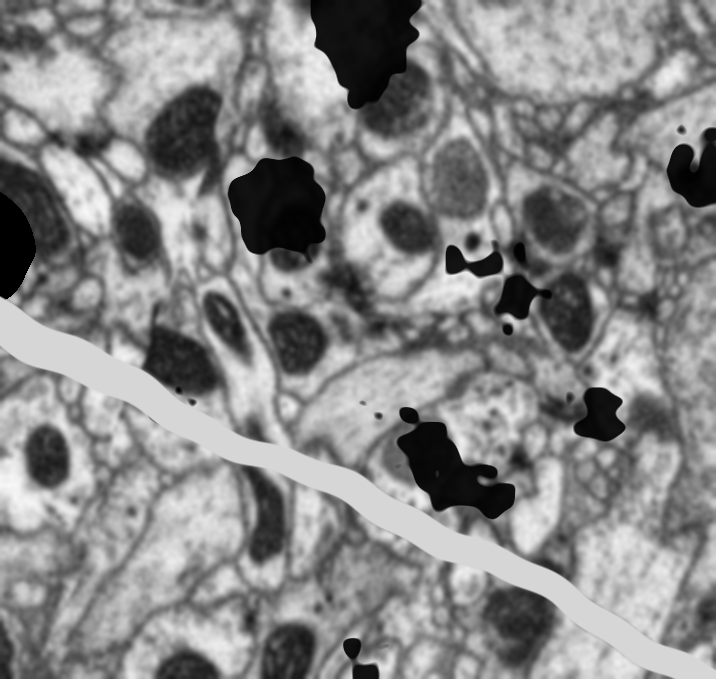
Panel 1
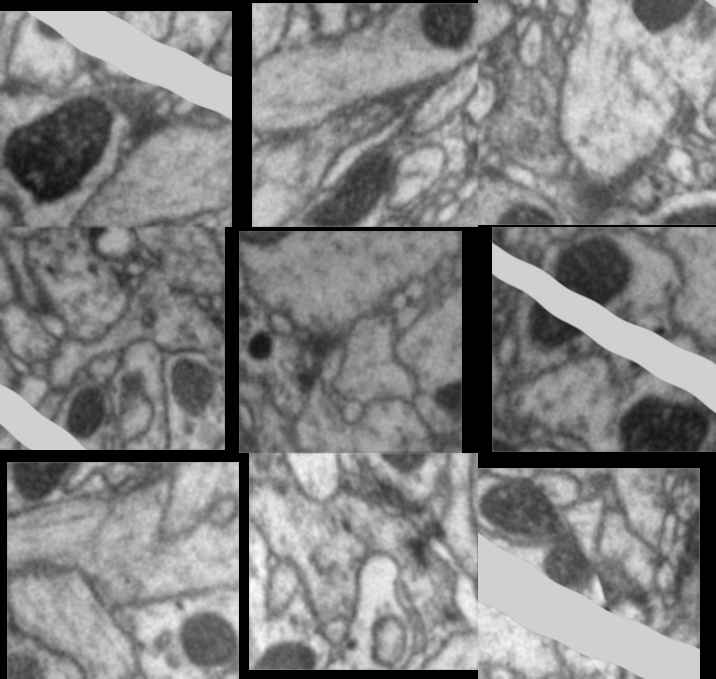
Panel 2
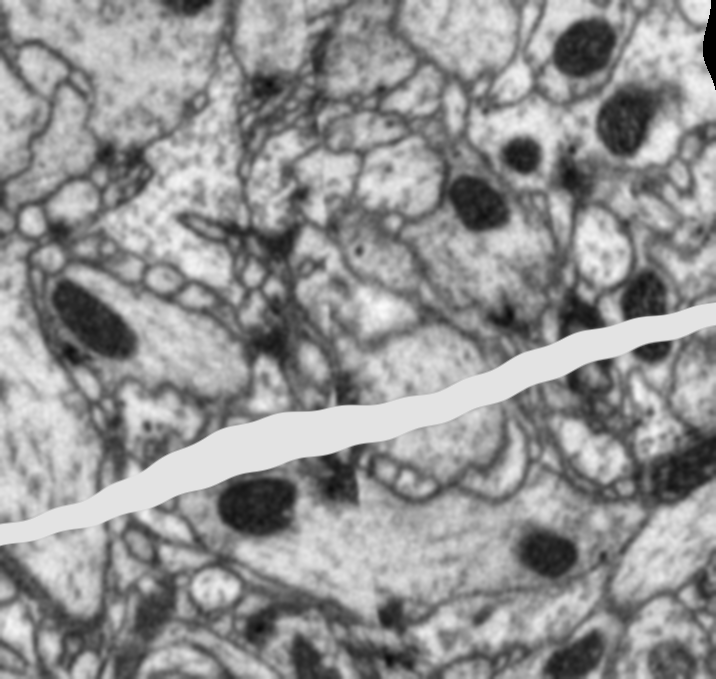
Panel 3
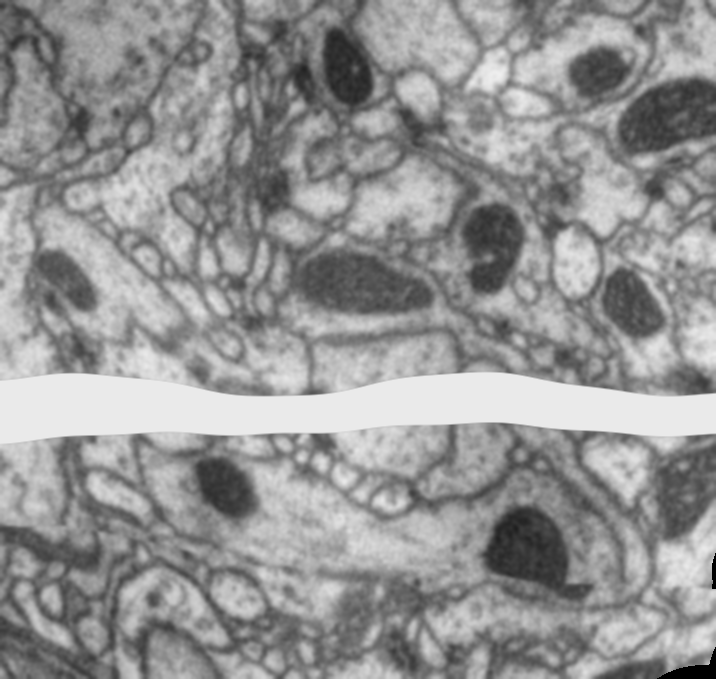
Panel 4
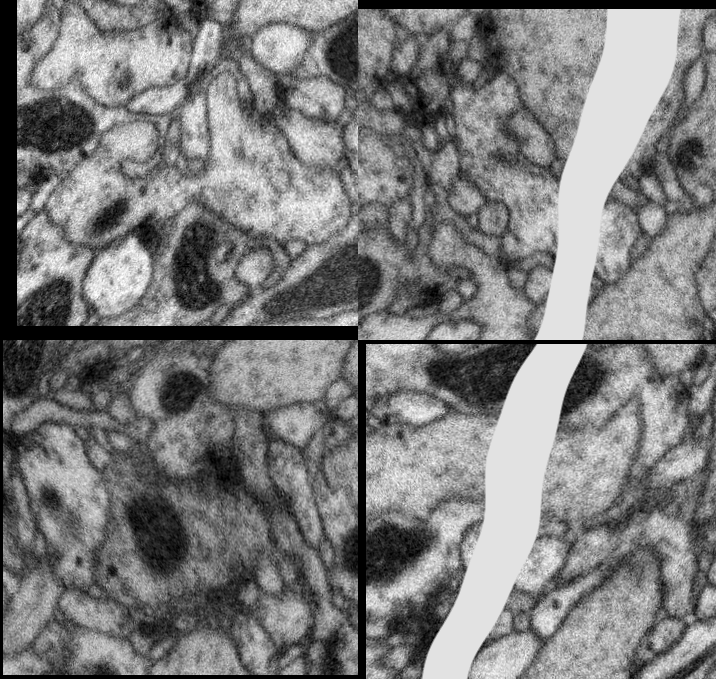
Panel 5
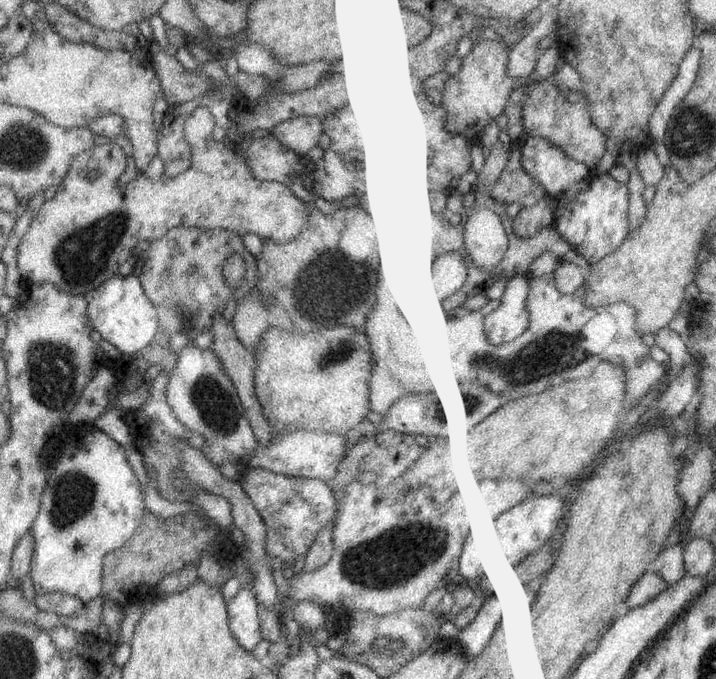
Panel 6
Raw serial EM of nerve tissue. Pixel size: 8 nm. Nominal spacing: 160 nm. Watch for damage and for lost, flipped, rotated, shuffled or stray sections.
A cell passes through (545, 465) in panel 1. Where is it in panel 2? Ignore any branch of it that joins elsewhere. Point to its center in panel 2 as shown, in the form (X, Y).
(530, 50)

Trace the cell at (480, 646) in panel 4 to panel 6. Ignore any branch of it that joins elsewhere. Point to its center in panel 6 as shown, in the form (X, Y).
(244, 620)

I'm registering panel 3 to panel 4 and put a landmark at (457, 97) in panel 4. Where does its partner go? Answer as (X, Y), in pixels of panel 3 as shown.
(479, 67)

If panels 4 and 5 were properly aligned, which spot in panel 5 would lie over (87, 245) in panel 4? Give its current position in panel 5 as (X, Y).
(643, 293)

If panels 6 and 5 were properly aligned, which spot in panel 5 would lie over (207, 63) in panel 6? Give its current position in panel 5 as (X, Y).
(229, 23)

